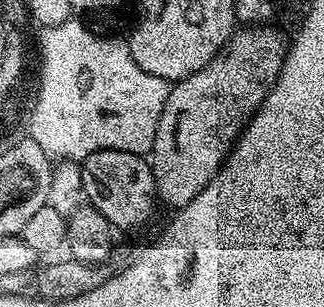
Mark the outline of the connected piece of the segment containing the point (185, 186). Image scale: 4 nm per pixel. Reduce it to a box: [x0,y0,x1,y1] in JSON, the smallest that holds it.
[151,26,287,209]

